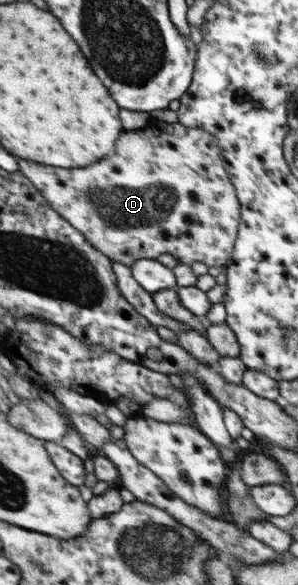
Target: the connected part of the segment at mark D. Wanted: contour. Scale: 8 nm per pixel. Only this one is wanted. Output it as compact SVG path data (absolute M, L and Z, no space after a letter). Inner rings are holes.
M159 118L159 123L155 127L143 127L133 131L123 131L123 137L119 137L119 149L115 149L115 157L107 157L107 161L99 161L95 165L91 165L89 169L59 169L59 167L51 167L51 165L41 165L35 161L27 161L27 159L19 159L19 166L27 177L39 187L43 195L49 199L51 205L54 206L59 213L63 214L74 227L77 227L91 246L101 250L106 257L114 263L123 263L125 266L133 266L137 260L150 258L156 260L165 253L173 255L177 261L183 264L193 264L193 262L203 262L209 268L221 267L227 264L227 261L233 256L233 243L238 239L238 228L240 221L240 205L236 191L232 181L229 179L228 173L224 168L224 161L221 157L221 148L215 140L215 136L211 132L207 132L203 128L189 128L183 124L166 123Z

